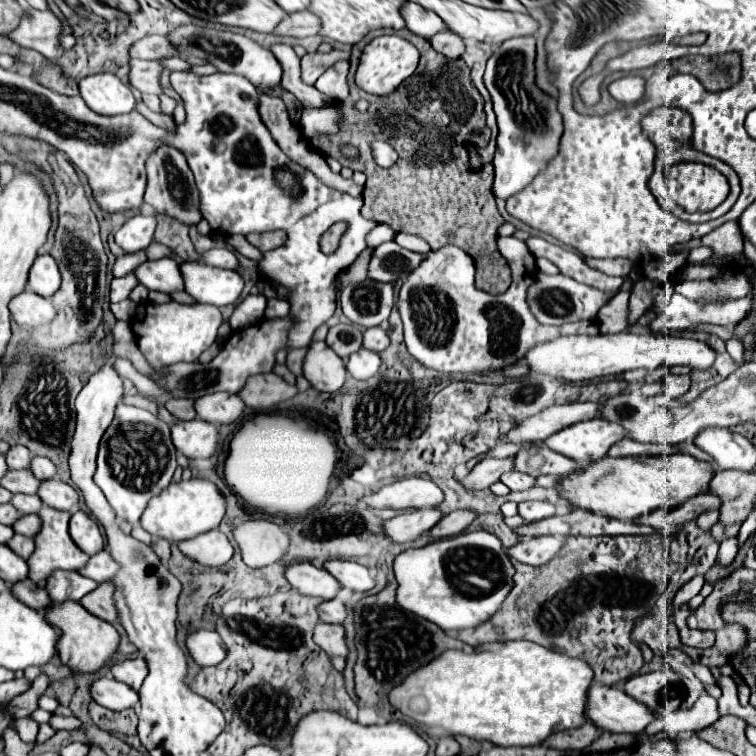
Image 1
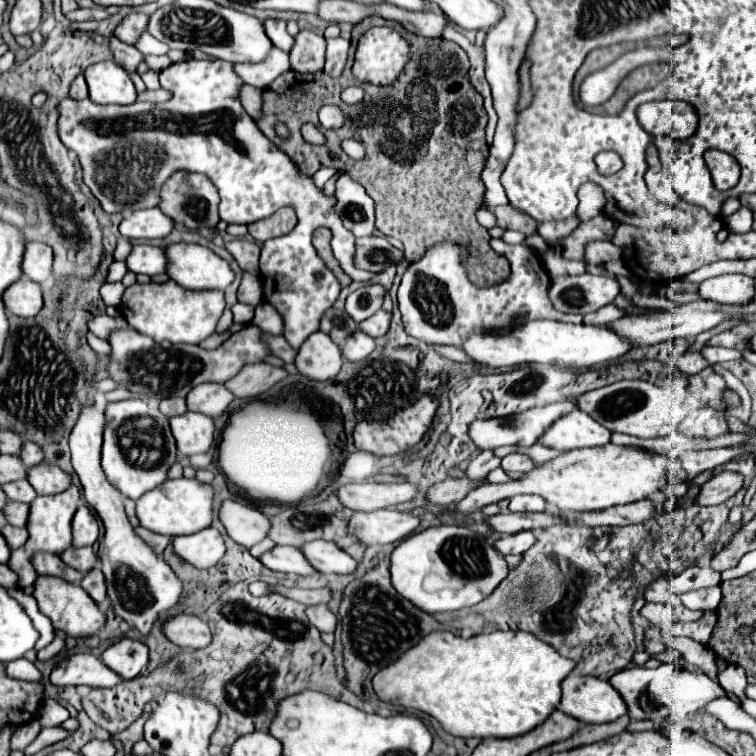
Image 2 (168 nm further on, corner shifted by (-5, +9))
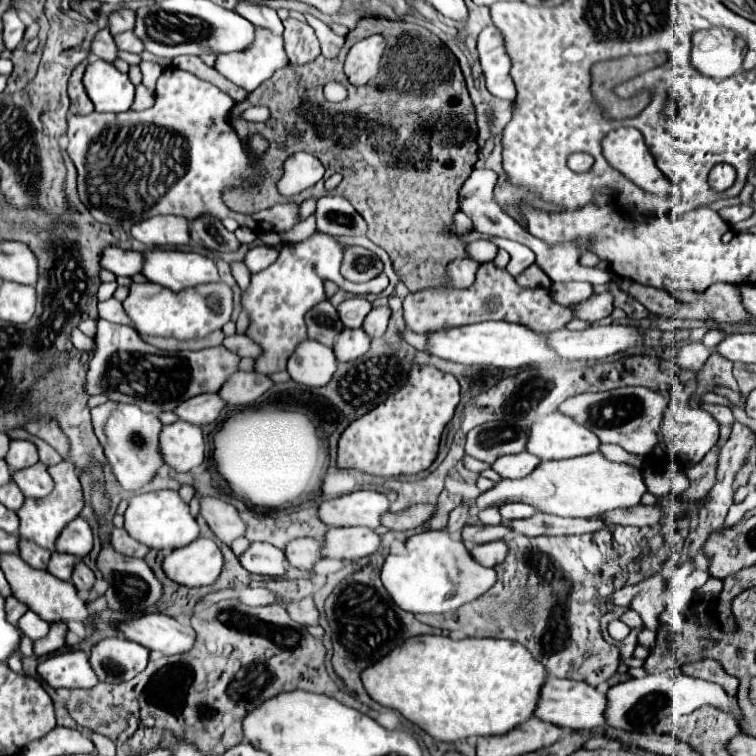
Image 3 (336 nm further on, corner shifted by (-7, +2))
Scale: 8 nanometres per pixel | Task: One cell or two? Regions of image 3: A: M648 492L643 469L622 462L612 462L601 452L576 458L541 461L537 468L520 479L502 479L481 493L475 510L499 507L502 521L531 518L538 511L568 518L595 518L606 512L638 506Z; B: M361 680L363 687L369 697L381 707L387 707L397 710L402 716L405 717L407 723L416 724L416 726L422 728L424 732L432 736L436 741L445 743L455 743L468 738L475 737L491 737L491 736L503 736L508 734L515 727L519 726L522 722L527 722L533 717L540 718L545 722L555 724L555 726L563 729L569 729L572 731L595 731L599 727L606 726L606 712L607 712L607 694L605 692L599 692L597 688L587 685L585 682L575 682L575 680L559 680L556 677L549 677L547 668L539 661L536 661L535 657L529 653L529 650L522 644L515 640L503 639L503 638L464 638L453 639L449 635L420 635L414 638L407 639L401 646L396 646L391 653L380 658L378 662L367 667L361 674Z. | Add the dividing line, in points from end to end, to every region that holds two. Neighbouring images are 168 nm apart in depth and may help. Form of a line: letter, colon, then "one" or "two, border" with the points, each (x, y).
A: two, border (499, 507), (508, 501), (522, 501), (530, 504), (537, 511)
B: two, border (549, 677), (539, 690), (538, 700), (534, 709), (535, 716)

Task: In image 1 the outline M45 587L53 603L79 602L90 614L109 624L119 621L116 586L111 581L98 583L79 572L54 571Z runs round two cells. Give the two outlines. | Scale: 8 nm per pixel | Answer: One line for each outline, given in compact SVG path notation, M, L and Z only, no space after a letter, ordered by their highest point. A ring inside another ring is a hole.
M54 571L46 582L46 591L53 603L79 602L88 592L96 590L98 582L79 572Z
M112 582L99 583L96 590L88 592L87 596L79 600L79 604L86 608L90 614L109 622L119 621L118 608L115 600L116 586Z

